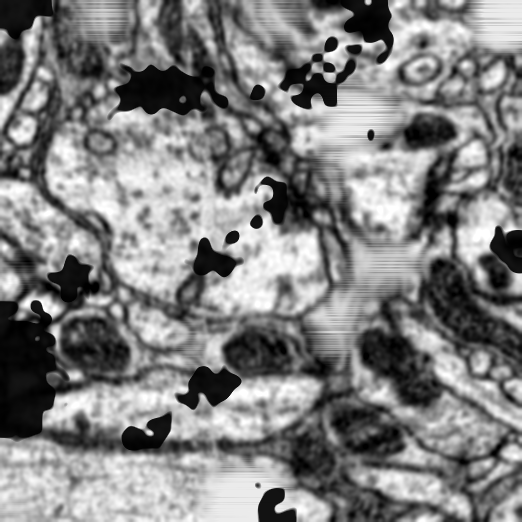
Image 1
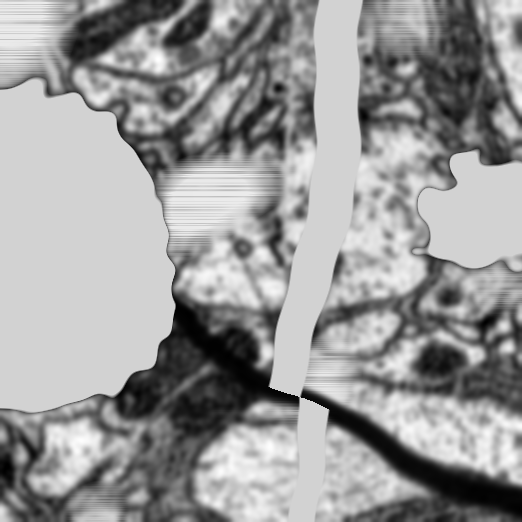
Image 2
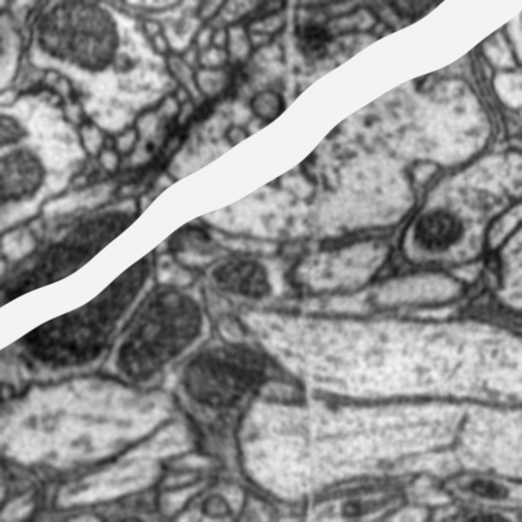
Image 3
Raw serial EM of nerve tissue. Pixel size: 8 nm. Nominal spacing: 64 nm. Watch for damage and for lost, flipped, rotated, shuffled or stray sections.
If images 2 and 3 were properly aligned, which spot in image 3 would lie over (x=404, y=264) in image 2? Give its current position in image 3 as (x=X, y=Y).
(x=398, y=191)

